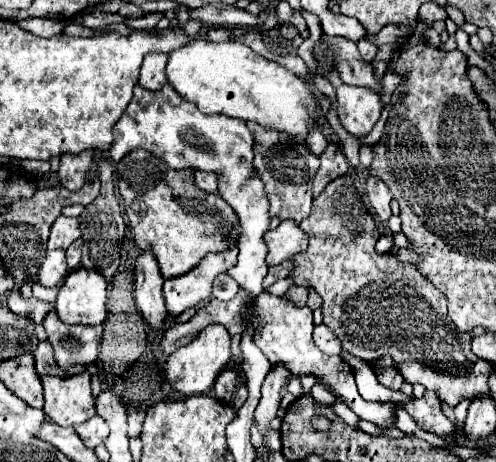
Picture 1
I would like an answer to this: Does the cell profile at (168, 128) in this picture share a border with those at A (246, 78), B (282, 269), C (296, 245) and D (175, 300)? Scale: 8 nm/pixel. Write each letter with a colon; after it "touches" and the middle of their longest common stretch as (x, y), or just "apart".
A: touches (200, 109)
B: touches (264, 277)
C: touches (267, 247)
D: touches (236, 259)

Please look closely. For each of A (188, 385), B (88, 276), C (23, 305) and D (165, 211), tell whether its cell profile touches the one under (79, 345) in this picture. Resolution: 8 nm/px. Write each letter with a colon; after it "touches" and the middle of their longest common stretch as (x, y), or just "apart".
A: apart
B: touches (72, 323)
C: touches (46, 315)
D: apart

